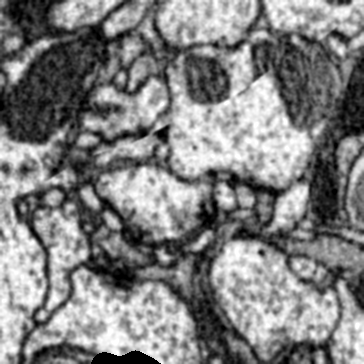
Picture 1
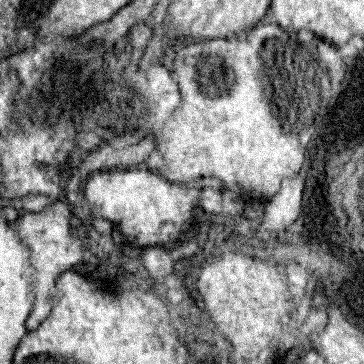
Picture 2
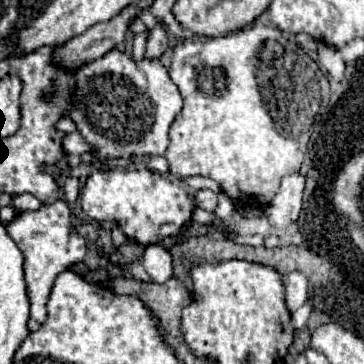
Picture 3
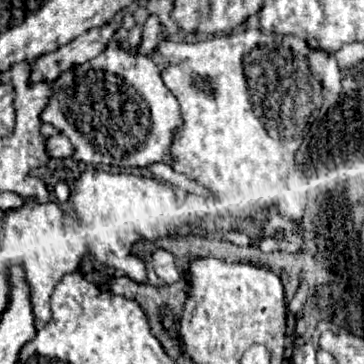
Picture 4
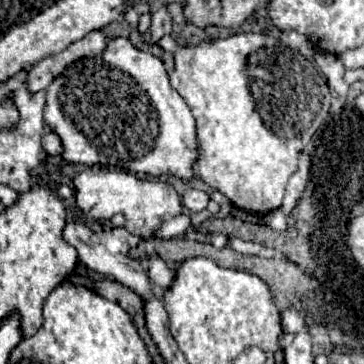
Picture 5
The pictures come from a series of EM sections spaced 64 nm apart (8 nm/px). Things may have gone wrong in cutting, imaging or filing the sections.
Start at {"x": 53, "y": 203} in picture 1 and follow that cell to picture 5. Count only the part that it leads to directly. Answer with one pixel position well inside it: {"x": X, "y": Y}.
{"x": 8, "y": 196}

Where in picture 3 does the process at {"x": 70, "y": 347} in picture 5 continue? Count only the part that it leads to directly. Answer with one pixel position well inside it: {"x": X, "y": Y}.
{"x": 111, "y": 342}

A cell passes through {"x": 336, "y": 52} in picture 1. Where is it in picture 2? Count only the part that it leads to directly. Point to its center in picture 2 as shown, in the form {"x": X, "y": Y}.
{"x": 329, "y": 54}

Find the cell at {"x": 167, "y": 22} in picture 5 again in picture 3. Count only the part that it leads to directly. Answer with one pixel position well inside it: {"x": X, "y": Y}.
{"x": 158, "y": 44}

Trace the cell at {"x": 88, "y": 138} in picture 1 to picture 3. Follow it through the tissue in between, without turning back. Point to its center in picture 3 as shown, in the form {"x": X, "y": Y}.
{"x": 73, "y": 144}

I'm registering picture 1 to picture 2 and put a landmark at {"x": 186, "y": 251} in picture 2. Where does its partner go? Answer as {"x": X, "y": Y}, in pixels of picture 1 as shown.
{"x": 196, "y": 246}

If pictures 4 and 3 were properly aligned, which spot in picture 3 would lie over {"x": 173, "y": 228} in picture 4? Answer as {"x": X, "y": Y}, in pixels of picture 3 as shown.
{"x": 167, "y": 232}

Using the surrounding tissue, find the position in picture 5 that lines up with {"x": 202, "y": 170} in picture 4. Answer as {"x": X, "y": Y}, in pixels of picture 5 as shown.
{"x": 209, "y": 168}

